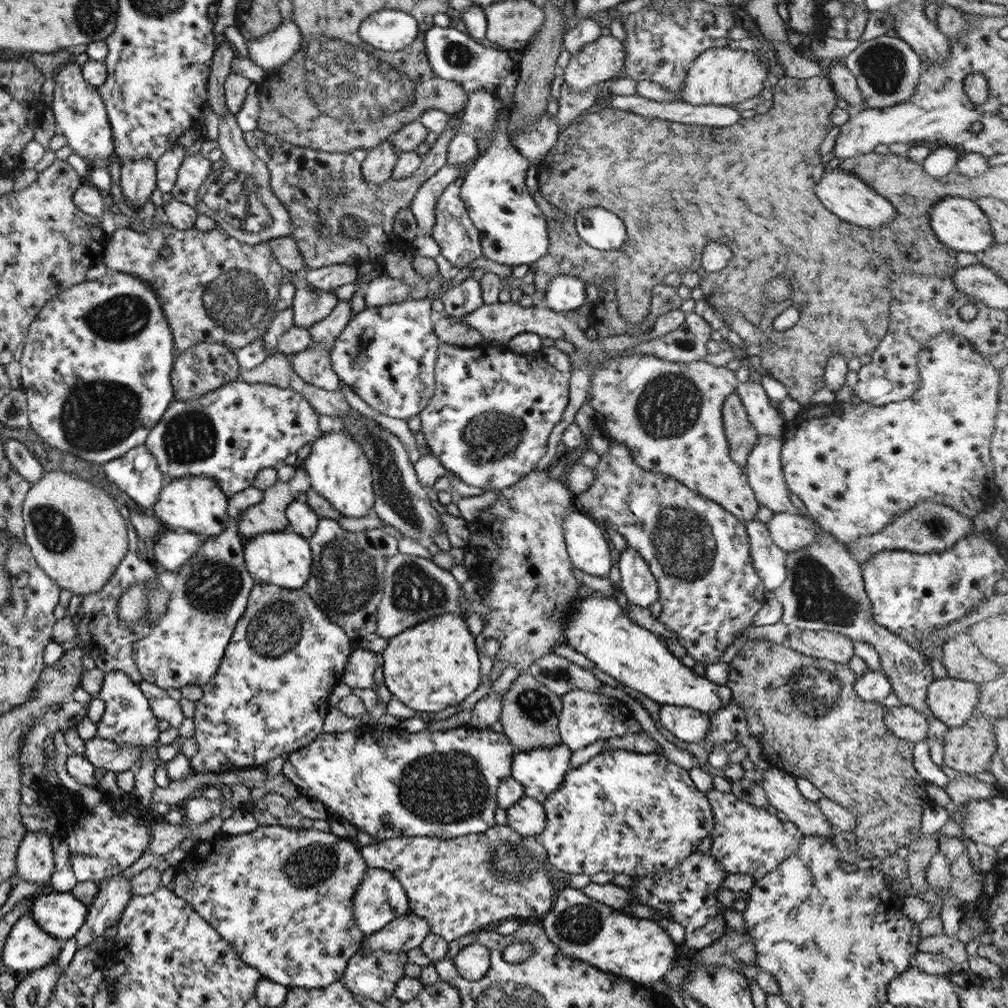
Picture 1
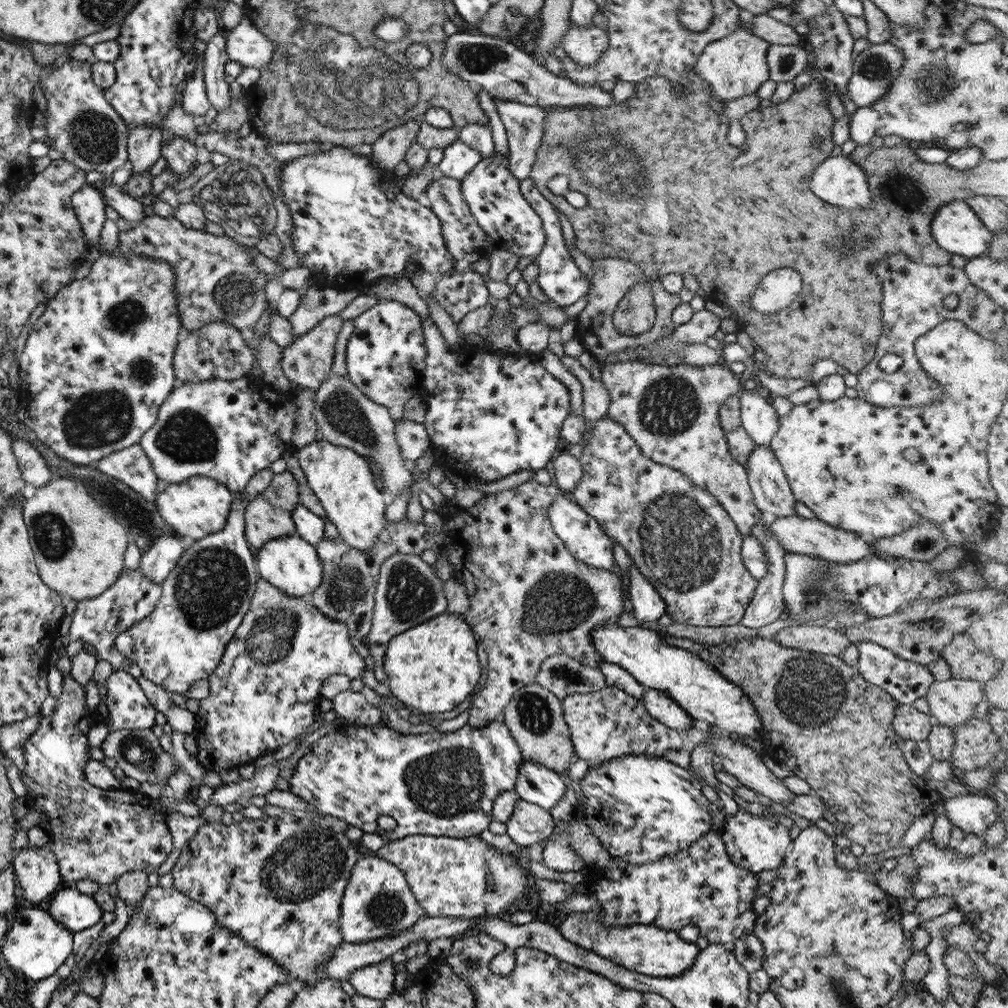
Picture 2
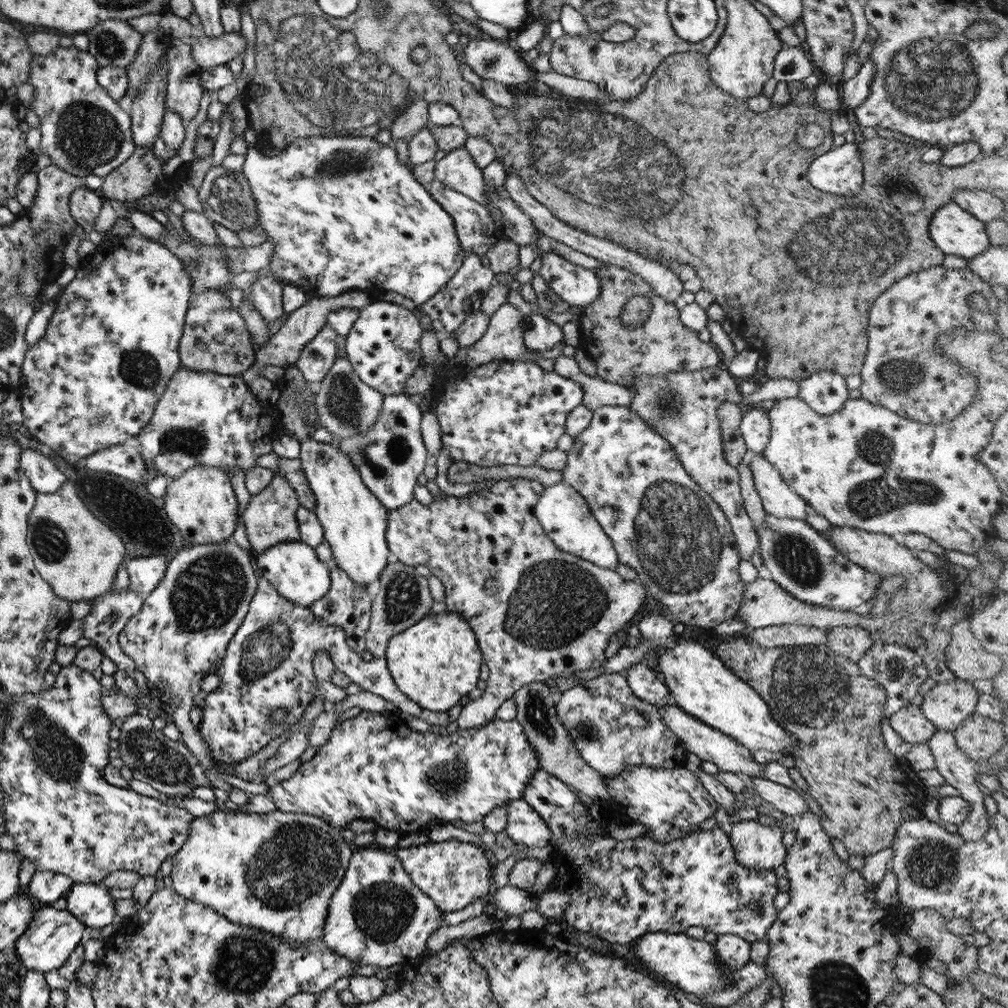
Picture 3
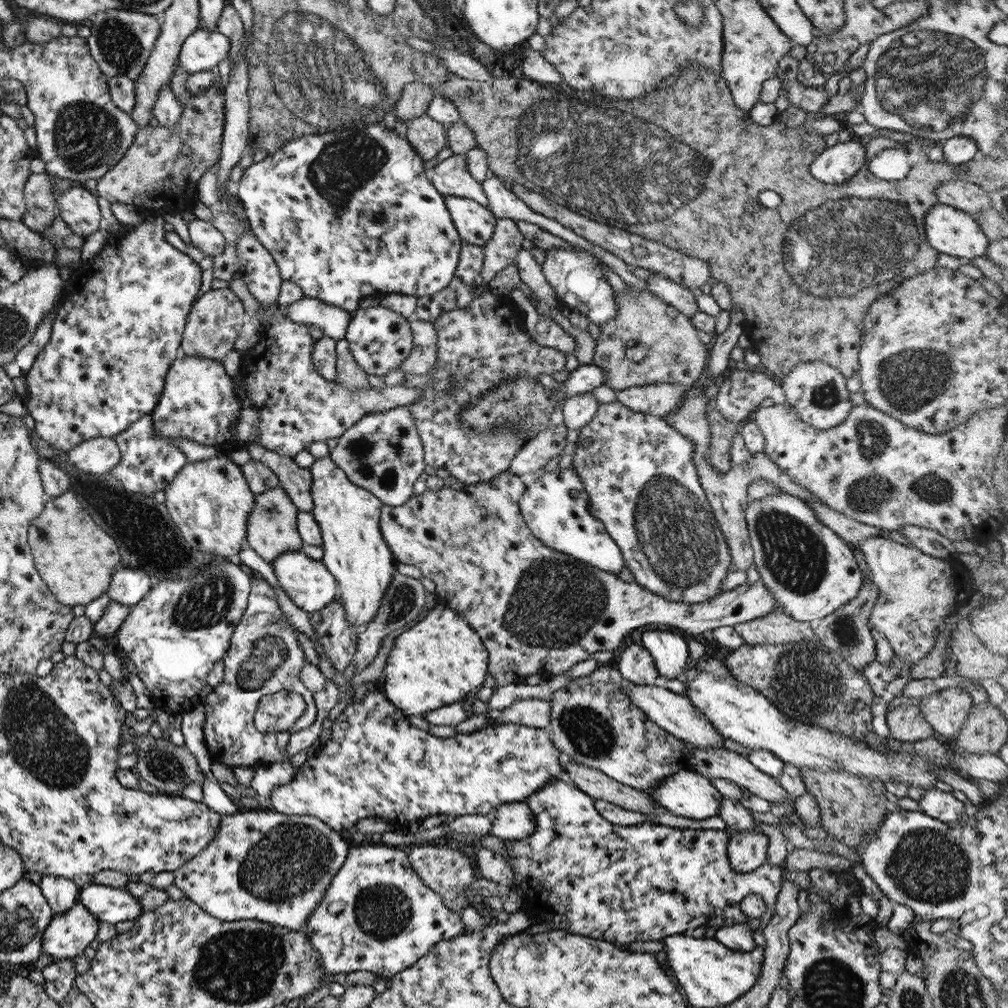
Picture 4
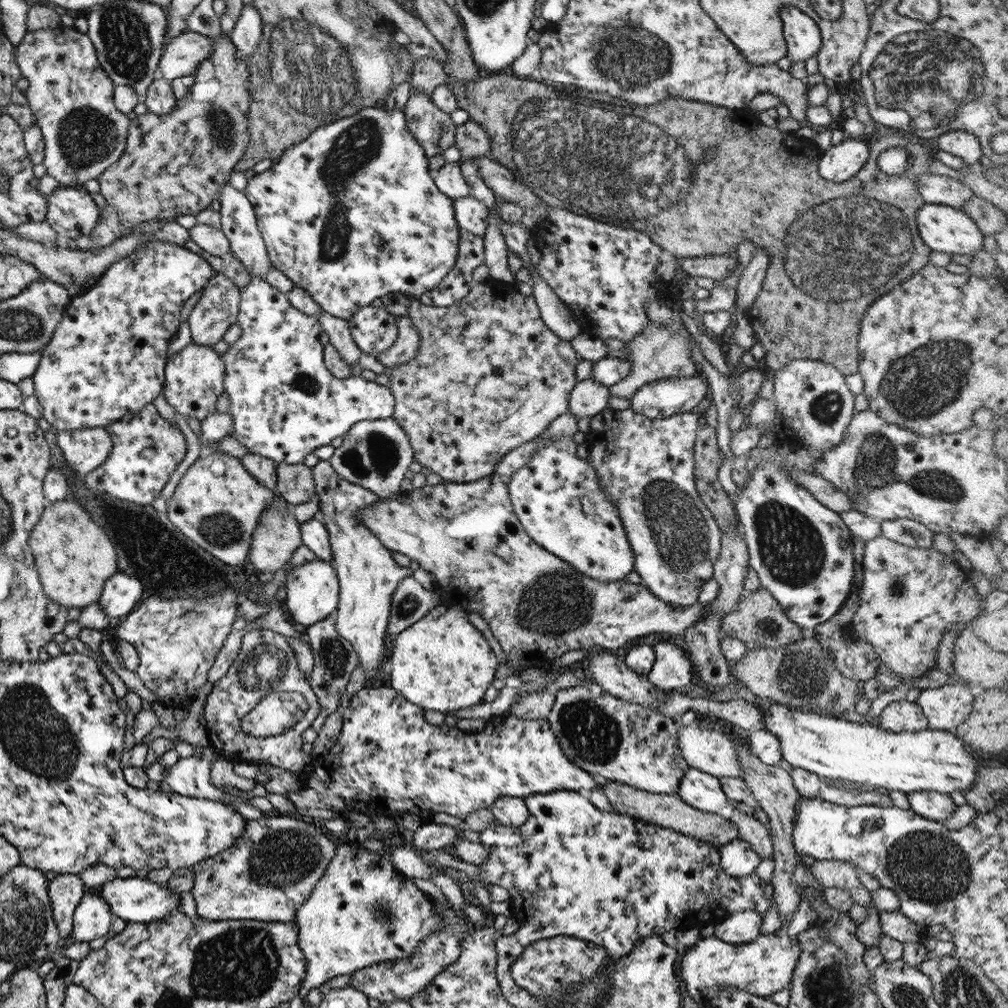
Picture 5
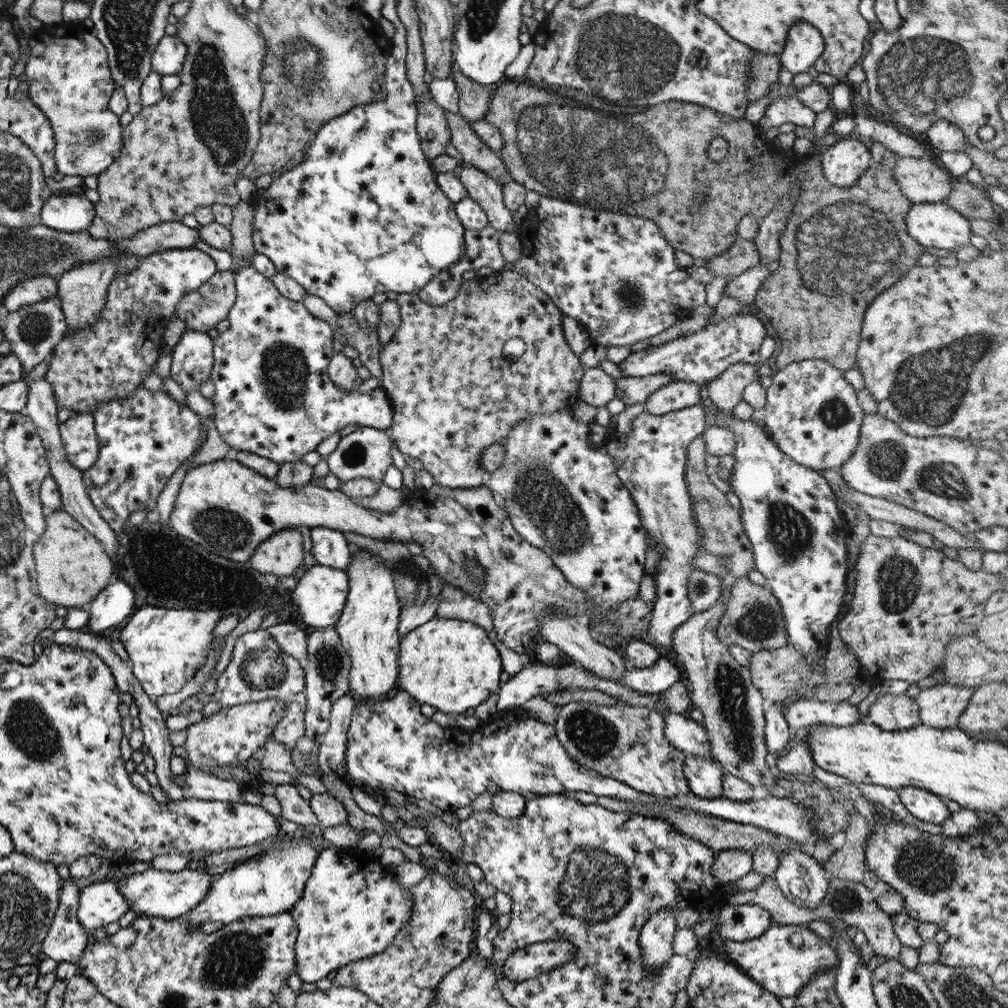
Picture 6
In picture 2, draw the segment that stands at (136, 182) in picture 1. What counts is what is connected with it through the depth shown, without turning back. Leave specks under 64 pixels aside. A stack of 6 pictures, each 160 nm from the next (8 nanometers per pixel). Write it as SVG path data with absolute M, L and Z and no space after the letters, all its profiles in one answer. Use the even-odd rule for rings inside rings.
M137 126L129 131L126 138L126 152L132 172L151 169L161 157L160 149L165 133L159 127Z

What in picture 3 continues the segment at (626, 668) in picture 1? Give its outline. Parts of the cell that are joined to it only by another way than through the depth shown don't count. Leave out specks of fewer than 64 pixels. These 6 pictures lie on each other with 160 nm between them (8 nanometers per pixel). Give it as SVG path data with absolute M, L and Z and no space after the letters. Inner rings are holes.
M679 639L677 644L657 655L657 673L668 688L672 704L703 724L726 734L749 752L768 750L788 752L796 745L793 738L769 715L767 705L748 684L731 673L719 658L695 642Z

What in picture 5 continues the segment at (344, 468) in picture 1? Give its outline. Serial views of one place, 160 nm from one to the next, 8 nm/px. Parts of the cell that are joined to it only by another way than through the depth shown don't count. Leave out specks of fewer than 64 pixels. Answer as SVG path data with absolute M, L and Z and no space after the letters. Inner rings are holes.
M319 461L312 467L312 479L314 482L314 492L317 494L318 510L322 514L323 526L328 530L329 548L332 559L330 565L335 570L338 580L338 601L334 610L335 630L342 639L344 639L358 657L361 672L372 681L371 677L376 677L382 659L388 658L386 647L383 641L387 636L387 617L389 616L389 605L391 595L397 586L397 583L404 577L412 573L409 567L399 567L391 557L390 550L387 550L377 537L356 517L358 510L369 504L373 504L379 498L371 491L351 484L343 480L331 468L328 461Z

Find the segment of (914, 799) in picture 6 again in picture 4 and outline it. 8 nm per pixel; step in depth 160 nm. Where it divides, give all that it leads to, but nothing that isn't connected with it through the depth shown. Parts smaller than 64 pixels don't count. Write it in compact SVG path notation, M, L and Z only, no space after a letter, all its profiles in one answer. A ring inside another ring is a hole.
M929 788L916 802L922 813L943 823L949 824L953 820L964 820L965 803L957 800L951 793Z

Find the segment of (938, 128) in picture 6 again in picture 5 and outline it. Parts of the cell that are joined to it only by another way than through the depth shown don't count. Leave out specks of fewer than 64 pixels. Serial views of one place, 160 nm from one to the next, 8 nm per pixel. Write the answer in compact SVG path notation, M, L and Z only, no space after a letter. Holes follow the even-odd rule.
M954 130L942 133L933 139L933 145L934 149L947 152L961 159L965 166L971 166L982 158L977 138L965 131Z

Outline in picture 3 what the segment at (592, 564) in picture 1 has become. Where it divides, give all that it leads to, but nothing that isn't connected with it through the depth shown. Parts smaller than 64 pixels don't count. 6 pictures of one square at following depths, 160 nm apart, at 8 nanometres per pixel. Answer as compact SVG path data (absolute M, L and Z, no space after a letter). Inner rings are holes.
M562 481L552 486L540 487L541 495L532 508L543 532L563 552L578 556L595 566L611 569L618 565L611 539L602 531L600 524L589 512L585 499Z

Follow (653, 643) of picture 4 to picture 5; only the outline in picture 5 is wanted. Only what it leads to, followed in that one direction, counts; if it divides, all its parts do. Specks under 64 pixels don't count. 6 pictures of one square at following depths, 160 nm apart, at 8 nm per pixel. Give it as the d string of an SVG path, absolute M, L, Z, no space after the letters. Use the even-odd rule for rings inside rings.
M655 642L652 648L654 662L646 680L666 691L685 689L693 681L693 671L685 652L669 642Z

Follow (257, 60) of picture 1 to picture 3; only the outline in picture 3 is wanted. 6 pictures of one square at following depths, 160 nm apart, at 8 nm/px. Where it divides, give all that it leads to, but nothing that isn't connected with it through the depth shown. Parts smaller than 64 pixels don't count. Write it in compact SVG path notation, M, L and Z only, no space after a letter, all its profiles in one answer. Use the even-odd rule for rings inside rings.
M191 24L190 29L190 38L185 42L190 44L193 62L201 70L225 65L229 59L242 56L245 52L247 40L241 35L240 30L237 33L224 32L217 38L207 38L201 26Z

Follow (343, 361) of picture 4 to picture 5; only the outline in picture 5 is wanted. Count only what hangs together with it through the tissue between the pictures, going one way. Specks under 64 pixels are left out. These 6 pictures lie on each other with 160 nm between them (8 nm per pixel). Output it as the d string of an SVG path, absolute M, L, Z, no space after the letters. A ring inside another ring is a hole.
M325 311L318 314L317 320L321 330L325 331L328 342L350 366L351 377L358 377L359 372L362 370L358 363L361 352L351 338L347 321Z

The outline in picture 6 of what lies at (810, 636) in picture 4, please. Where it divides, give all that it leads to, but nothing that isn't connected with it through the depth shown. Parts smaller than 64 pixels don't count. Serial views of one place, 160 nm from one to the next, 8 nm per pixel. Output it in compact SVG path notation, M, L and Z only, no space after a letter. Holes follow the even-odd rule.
M745 576L735 579L729 588L730 596L726 600L724 613L715 627L718 640L727 647L737 645L751 653L786 647L787 636L781 607L770 590L751 583Z

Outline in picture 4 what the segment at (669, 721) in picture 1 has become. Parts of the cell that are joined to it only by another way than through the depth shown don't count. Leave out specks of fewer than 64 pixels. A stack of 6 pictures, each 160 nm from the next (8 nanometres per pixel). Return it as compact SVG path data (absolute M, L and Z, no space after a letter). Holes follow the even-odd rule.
M641 645L625 648L616 655L613 663L620 676L631 684L653 686L660 683L653 659Z

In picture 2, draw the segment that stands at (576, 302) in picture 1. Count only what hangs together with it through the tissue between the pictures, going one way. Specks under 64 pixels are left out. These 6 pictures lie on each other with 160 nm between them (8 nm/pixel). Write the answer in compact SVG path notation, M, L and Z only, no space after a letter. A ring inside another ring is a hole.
M525 178L518 182L519 192L525 202L529 203L532 210L539 216L542 224L542 228L546 237L543 248L539 251L539 254L535 257L535 262L538 265L539 273L536 278L537 286L541 289L541 292L556 304L561 309L571 306L574 302L577 302L579 298L585 296L589 292L589 283L587 279L581 274L573 259L567 253L567 249L564 245L564 240L561 237L561 228L557 214L552 210L552 206L549 202L541 196L537 191L537 188L533 187L533 184L529 178Z

